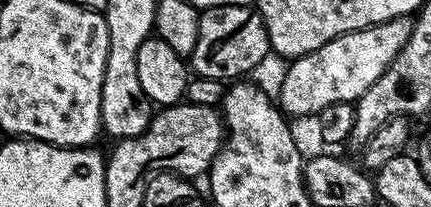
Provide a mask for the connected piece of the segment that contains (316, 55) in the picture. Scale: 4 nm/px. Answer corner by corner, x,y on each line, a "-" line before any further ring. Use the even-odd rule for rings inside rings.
412,16
396,17
387,23
345,32
305,56
294,58
283,77
277,101
286,116
298,118
321,113
331,103
355,103
387,69
410,38
415,21

